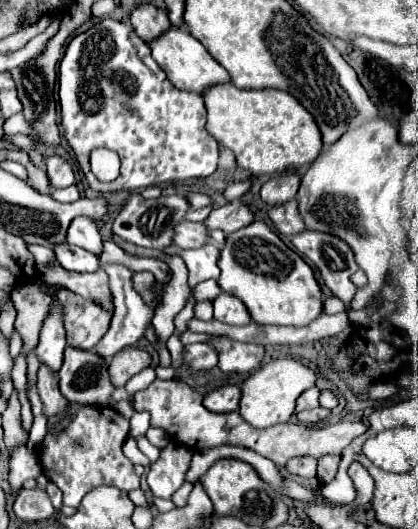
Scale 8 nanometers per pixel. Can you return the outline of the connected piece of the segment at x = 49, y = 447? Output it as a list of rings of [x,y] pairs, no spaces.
[[[83,406],[79,410],[79,414],[73,418],[73,422],[67,426],[65,432],[61,432],[59,436],[49,436],[49,434],[45,436],[45,440],[39,448],[39,460],[41,460],[45,476],[63,490],[63,504],[65,506],[77,508],[79,502],[83,500],[83,496],[97,486],[117,486],[117,488],[127,490],[127,492],[139,488],[139,476],[135,474],[129,458],[121,452],[121,446],[127,438],[127,432],[129,432],[129,420],[123,418],[119,412],[115,412],[113,408]]]

